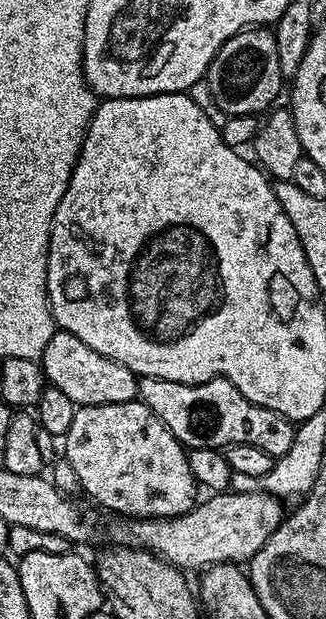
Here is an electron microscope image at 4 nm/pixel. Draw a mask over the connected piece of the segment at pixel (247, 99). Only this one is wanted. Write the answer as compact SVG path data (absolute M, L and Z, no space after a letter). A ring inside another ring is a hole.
M257 25L227 39L210 61L207 83L213 105L224 111L225 116L259 116L267 112L279 100L276 98L280 95L280 83L282 84L275 34L267 26Z

